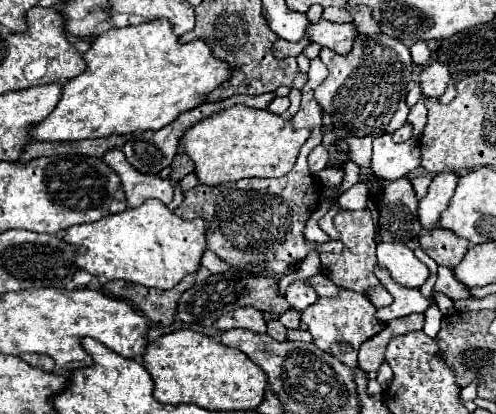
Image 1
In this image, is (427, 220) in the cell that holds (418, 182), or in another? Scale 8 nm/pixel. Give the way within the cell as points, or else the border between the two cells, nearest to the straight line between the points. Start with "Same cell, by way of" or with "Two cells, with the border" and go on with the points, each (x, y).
Two cells, with the border (419, 200), (421, 200), (421, 198), (424, 198), (428, 194), (429, 186), (433, 181), (434, 175)

